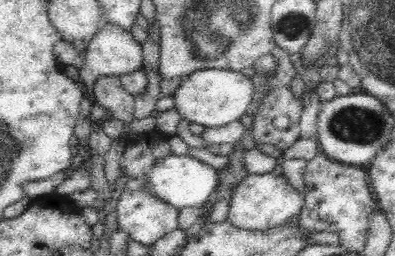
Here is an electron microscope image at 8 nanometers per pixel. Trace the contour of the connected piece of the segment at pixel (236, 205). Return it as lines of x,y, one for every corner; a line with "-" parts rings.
252,174
235,186
229,202
227,220
240,229
266,230
273,226
284,225
288,218
300,214
302,206
304,206
304,194
292,187
282,175

